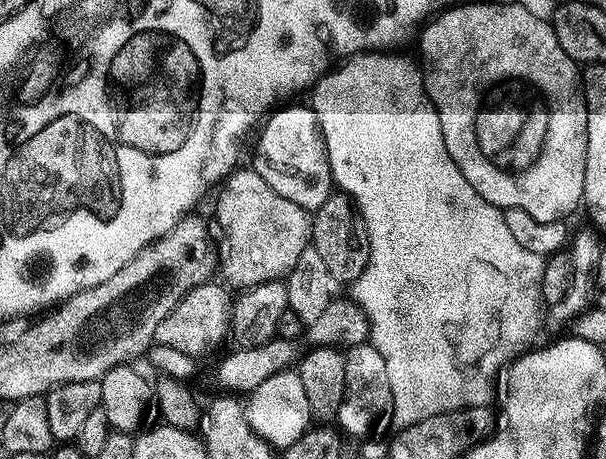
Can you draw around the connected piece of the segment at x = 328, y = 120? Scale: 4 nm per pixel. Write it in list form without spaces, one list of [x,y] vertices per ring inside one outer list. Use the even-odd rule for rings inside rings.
[[[385,51],[380,52],[363,52],[359,55],[349,57],[345,61],[343,68],[335,67],[333,70],[326,73],[312,89],[314,97],[308,100],[309,107],[314,109],[318,124],[322,127],[322,137],[326,140],[326,149],[328,150],[328,162],[330,163],[330,172],[334,176],[334,184],[341,191],[353,200],[354,205],[358,207],[358,212],[364,218],[366,229],[368,230],[368,238],[370,239],[370,257],[364,266],[364,270],[352,282],[352,299],[358,305],[358,309],[366,316],[367,323],[370,324],[369,343],[372,345],[373,351],[380,354],[380,358],[384,358],[384,366],[388,370],[388,386],[392,386],[392,398],[394,399],[394,410],[392,413],[392,424],[395,424],[395,429],[403,429],[412,426],[414,423],[420,422],[429,415],[440,414],[441,412],[450,412],[461,409],[463,406],[469,405],[485,405],[487,403],[486,396],[493,397],[496,392],[496,374],[501,373],[502,369],[510,363],[511,360],[517,360],[520,355],[520,350],[527,347],[526,340],[530,340],[534,336],[534,324],[541,325],[544,320],[544,301],[542,299],[542,275],[544,274],[545,259],[540,254],[535,252],[526,252],[524,246],[520,246],[516,242],[516,238],[512,238],[508,234],[508,222],[502,220],[502,212],[495,209],[493,204],[488,204],[484,198],[480,198],[476,194],[476,190],[472,190],[472,186],[468,182],[468,178],[464,178],[464,174],[460,174],[460,166],[456,166],[456,162],[452,162],[452,158],[448,154],[448,146],[444,146],[444,134],[440,130],[440,118],[436,114],[436,110],[432,106],[432,102],[426,97],[426,88],[422,85],[422,73],[419,65],[414,64],[406,56],[394,56],[398,54],[387,54]]]

